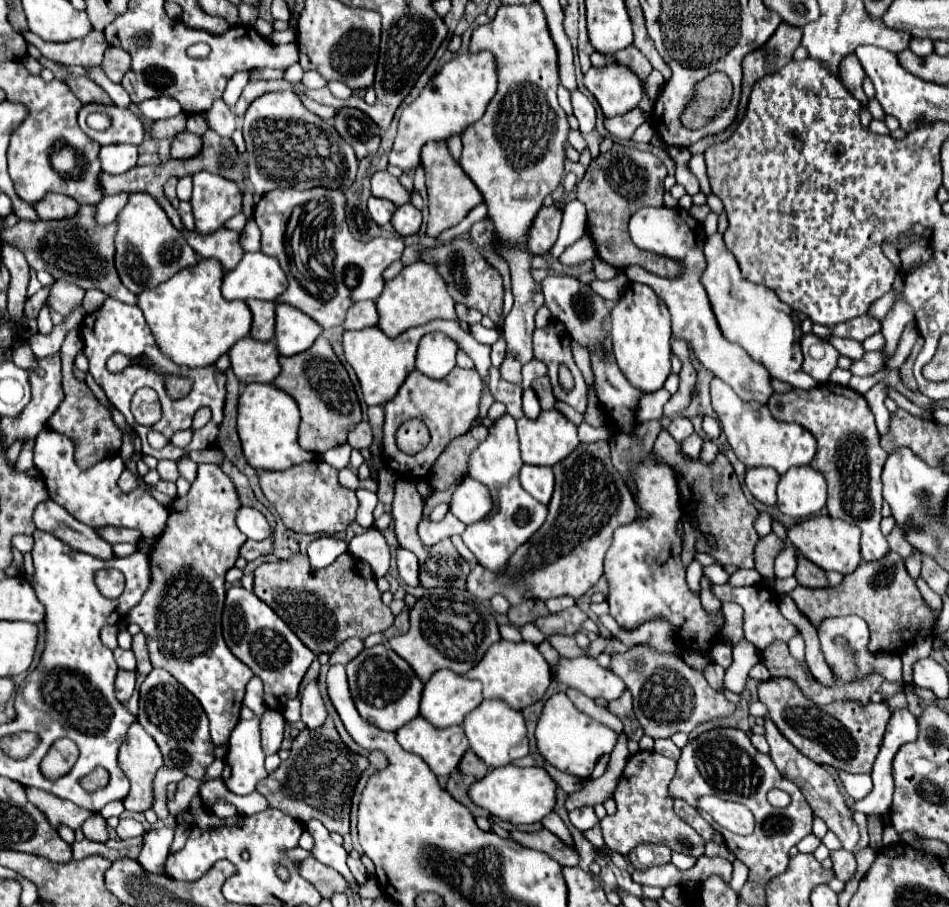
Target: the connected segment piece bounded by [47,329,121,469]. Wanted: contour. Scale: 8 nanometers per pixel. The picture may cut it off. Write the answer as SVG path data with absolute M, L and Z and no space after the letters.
M79 329L69 331L69 335L65 337L65 343L61 347L61 361L63 361L63 393L65 399L61 401L61 405L57 407L57 411L49 417L47 427L55 433L63 433L65 437L75 441L75 461L81 469L87 469L99 461L103 461L105 457L113 457L119 453L121 447L121 429L113 423L111 413L107 407L99 405L99 401L95 399L95 395L91 393L91 389L77 381L73 375L73 361L75 355L81 349L81 333Z

